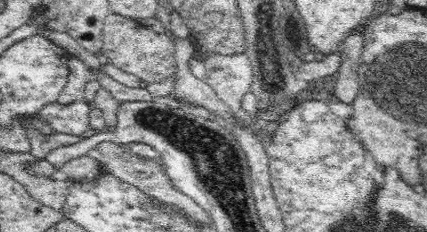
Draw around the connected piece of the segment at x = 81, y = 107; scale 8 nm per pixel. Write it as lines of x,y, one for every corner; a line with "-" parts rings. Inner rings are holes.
84,100
62,106
52,103
38,113
49,121
49,125
55,132
80,137
89,129
90,104

